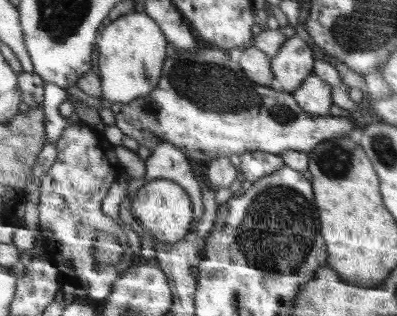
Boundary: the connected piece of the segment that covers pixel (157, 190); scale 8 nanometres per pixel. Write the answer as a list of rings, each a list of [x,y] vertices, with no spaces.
[[[157,179],[138,189],[134,198],[133,215],[145,230],[145,235],[160,238],[164,242],[176,243],[189,233],[193,223],[192,197],[187,189],[171,179]]]

